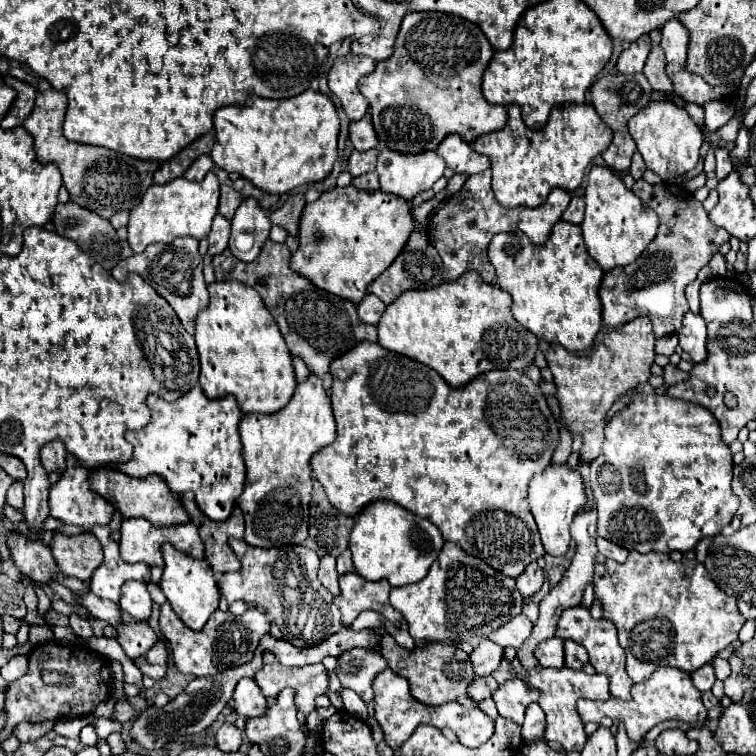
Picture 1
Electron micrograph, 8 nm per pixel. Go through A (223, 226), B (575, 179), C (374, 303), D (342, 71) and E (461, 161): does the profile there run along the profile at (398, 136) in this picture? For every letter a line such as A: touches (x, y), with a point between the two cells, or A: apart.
A: apart
B: touches (494, 130)
C: apart
D: touches (360, 91)
E: touches (459, 137)

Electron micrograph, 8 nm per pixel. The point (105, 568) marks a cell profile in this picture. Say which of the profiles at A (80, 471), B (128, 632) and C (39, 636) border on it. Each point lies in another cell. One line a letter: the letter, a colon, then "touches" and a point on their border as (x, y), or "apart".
A: touches (97, 524)
B: apart
C: apart

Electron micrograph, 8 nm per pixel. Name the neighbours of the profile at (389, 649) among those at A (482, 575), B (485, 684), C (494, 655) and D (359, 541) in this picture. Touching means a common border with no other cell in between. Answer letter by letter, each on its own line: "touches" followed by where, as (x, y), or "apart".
A: touches (435, 641)
B: touches (466, 688)
C: touches (471, 667)
D: apart

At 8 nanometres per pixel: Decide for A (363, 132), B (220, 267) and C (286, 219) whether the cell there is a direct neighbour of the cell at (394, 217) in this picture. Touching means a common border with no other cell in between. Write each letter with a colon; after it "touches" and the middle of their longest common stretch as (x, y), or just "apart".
A: apart
B: touches (318, 286)
C: touches (300, 219)

